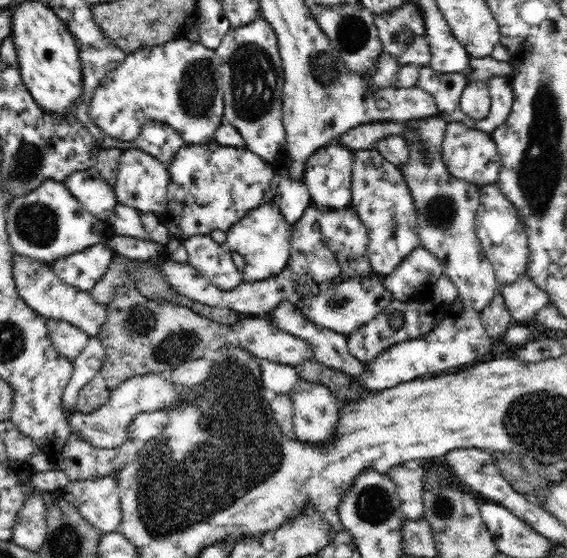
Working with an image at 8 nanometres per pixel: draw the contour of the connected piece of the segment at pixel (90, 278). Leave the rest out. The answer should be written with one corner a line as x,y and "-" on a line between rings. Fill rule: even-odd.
97,244
49,265
64,283
89,292
111,265
113,254
106,244

